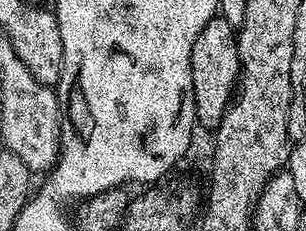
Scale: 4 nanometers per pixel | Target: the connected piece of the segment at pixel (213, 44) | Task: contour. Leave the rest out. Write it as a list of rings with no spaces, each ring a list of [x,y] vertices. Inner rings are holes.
[[[215,17],[204,25],[200,37],[192,45],[192,93],[194,94],[194,118],[209,129],[216,129],[224,113],[234,101],[238,90],[238,77],[242,73],[236,28],[221,17]]]

